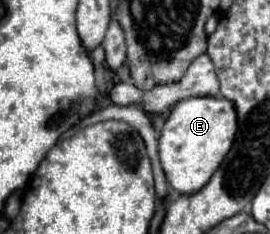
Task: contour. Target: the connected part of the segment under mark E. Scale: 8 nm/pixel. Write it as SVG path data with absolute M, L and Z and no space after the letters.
M192 97L176 103L162 123L158 155L168 185L180 195L200 191L232 147L236 135L236 109L222 97Z

